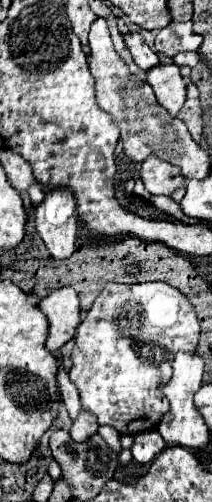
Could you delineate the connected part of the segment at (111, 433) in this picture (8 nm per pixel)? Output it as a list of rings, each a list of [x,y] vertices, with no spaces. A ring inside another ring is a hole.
[[[101,425],[99,427],[99,435],[119,453],[121,451],[121,445],[119,445],[119,433],[117,433],[117,429],[115,427],[111,427],[111,425]]]

